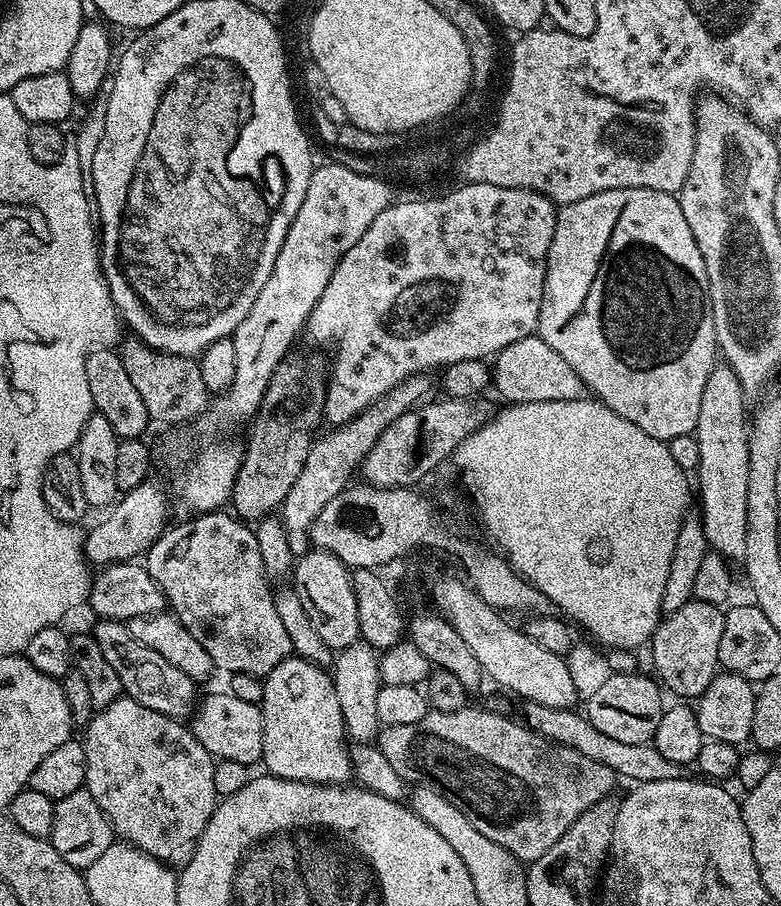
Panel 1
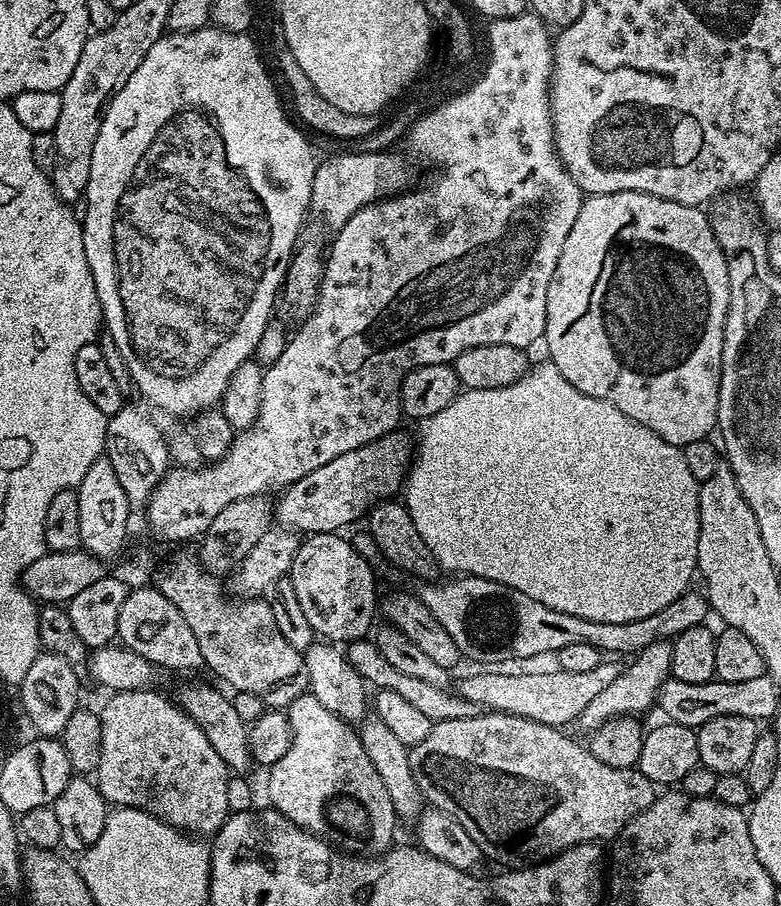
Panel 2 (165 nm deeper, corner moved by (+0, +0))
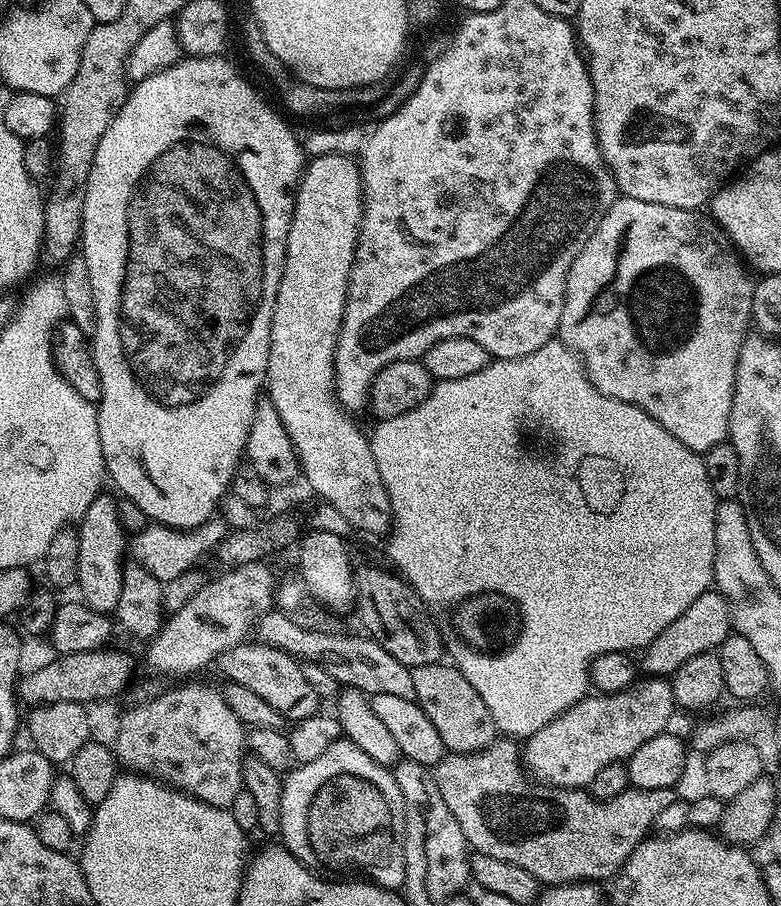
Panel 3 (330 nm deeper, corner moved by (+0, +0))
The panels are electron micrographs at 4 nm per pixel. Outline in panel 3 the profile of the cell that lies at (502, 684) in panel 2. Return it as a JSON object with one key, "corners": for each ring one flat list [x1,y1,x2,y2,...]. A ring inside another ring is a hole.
{"corners":[[715,590,703,592,674,618,674,622,670,622,670,626,666,626,666,630,662,630,662,634,658,634,658,638,654,638,654,642,645,646,641,655,644,657,638,660,639,667,644,667,649,677,670,678,682,662,690,662,690,658,698,658,698,654,716,652,732,631,732,611,728,609,727,598]]}

